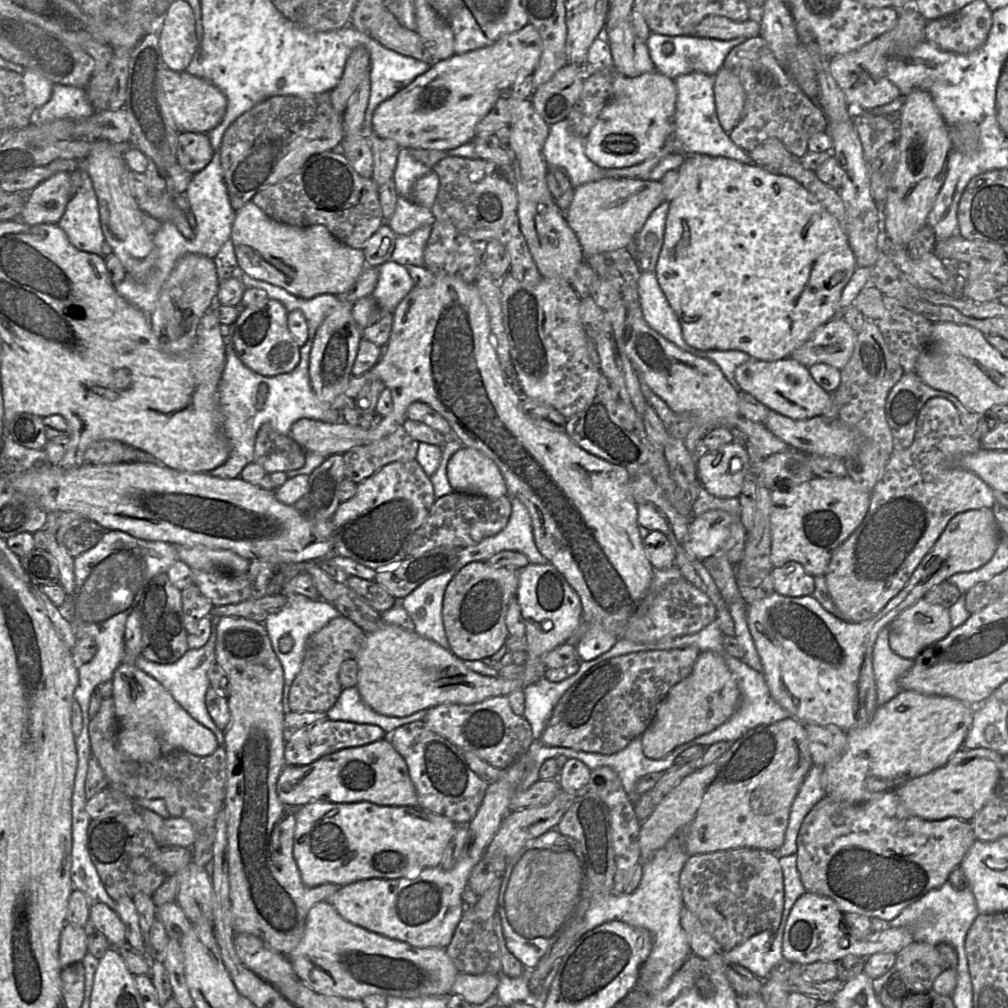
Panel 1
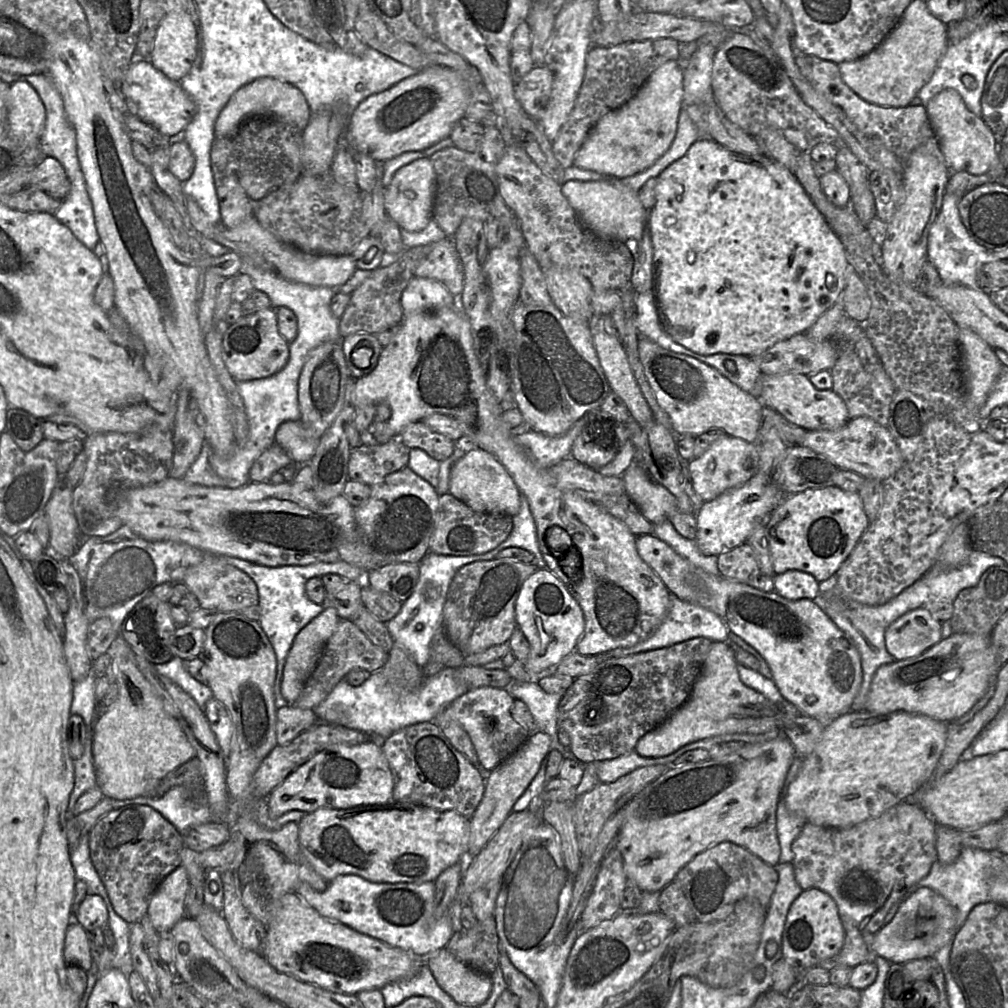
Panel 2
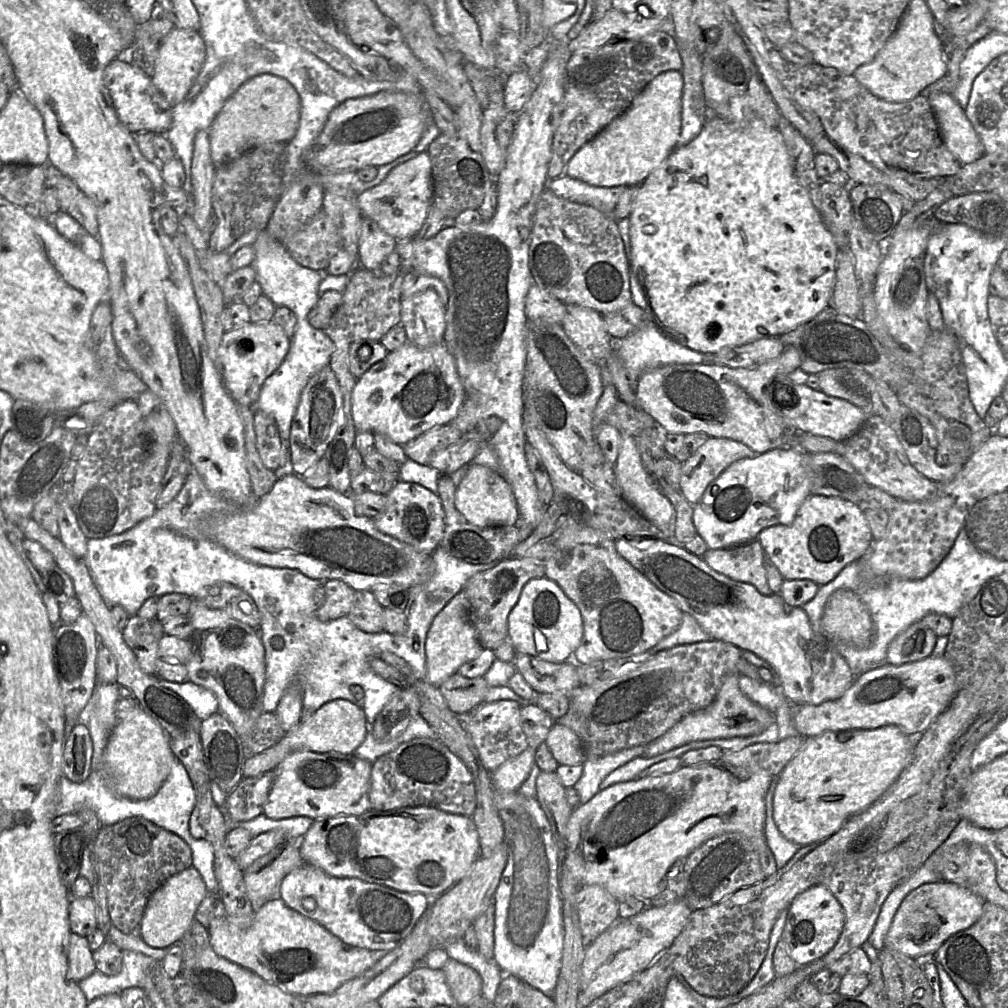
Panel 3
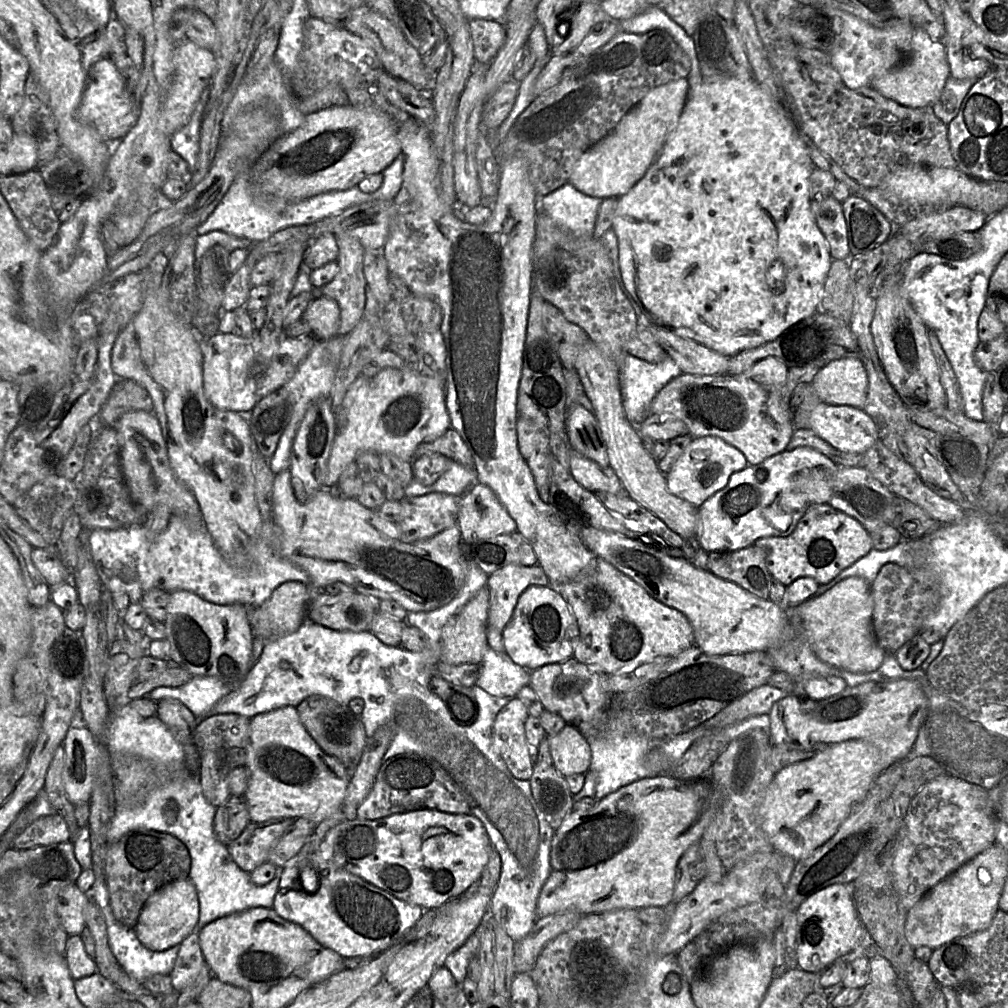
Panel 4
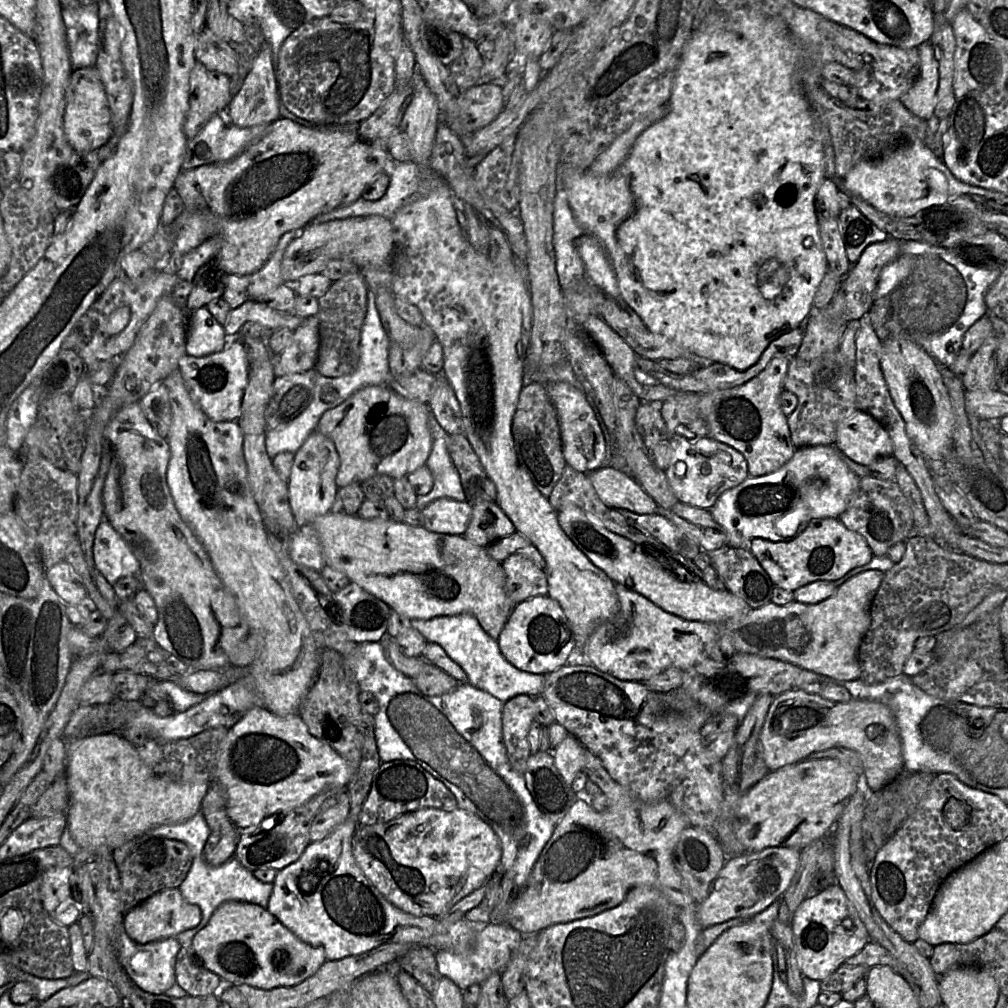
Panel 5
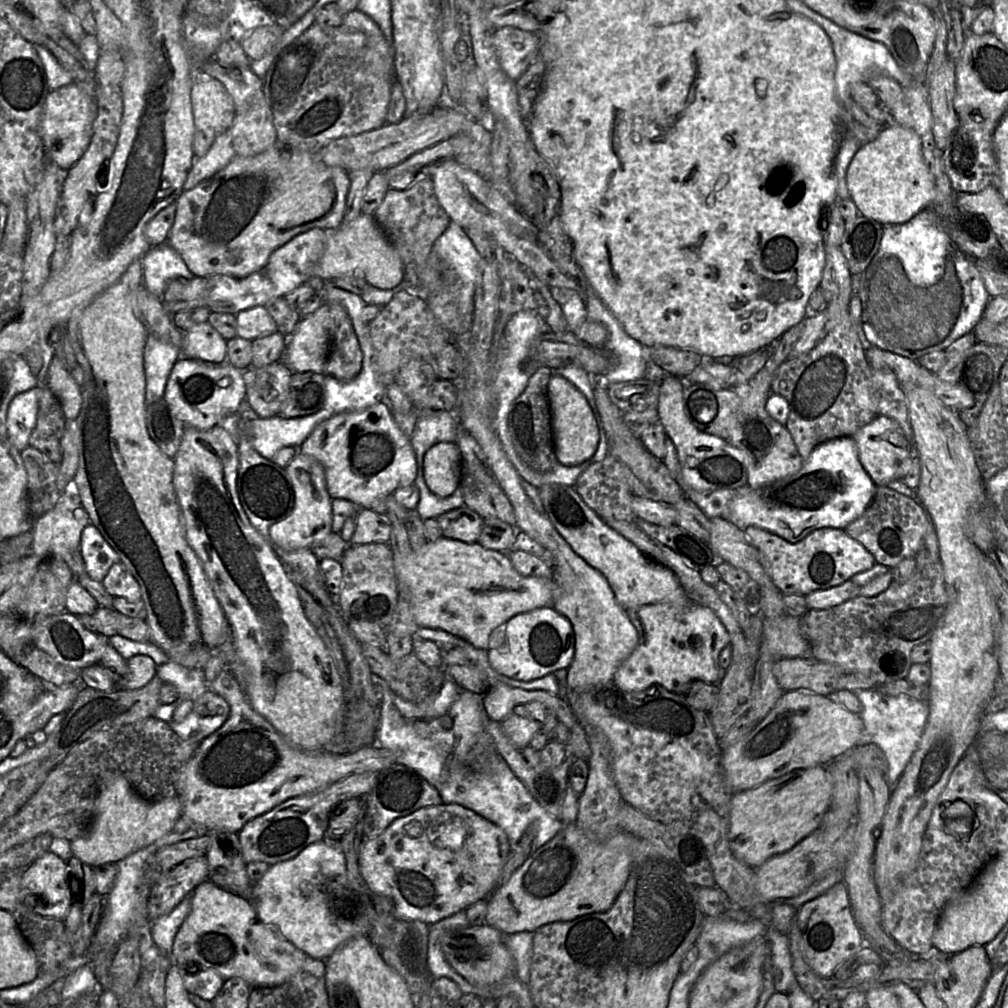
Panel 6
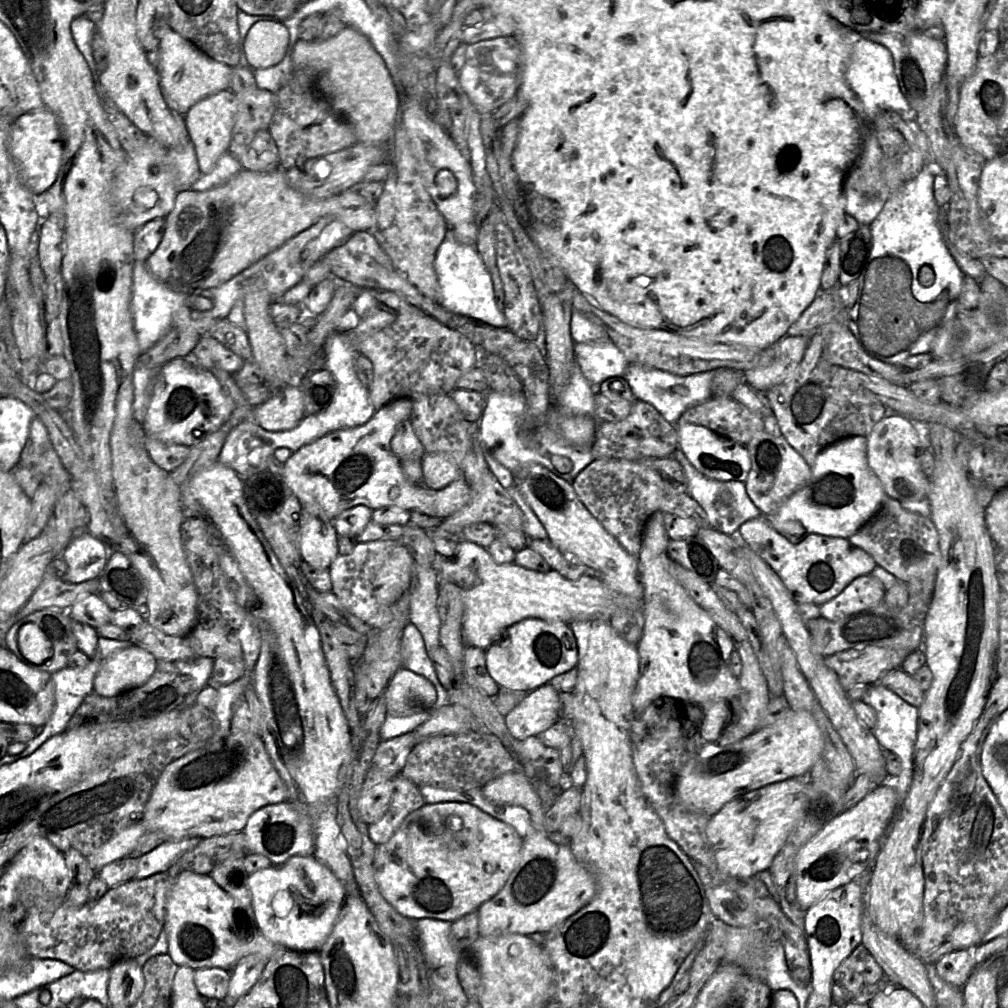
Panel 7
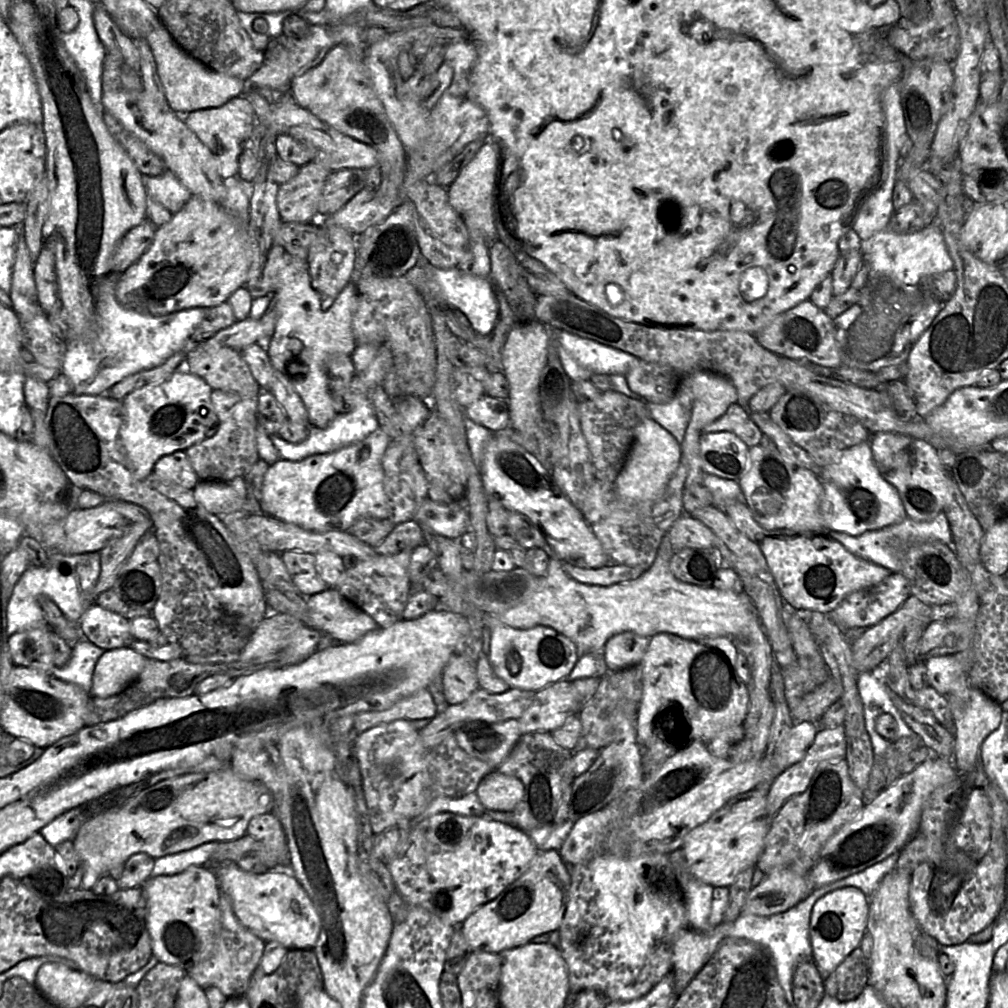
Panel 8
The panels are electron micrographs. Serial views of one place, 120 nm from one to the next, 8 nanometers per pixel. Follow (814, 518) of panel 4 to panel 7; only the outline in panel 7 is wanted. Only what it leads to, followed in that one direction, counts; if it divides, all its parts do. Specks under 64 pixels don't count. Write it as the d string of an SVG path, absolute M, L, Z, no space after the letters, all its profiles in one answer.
M764 515L745 521L739 527L737 534L772 567L797 603L812 603L820 606L837 596L854 579L871 574L877 566L875 559L869 553L847 538L811 533L798 543L793 543L773 528Z

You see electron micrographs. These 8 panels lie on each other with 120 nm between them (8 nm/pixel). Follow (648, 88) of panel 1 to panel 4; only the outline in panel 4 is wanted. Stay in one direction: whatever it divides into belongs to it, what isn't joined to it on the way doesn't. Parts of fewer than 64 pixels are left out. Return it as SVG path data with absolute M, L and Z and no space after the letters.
M686 78L650 90L606 136L582 154L573 167L570 183L580 192L602 201L629 192L657 159L666 139L676 129L688 91Z

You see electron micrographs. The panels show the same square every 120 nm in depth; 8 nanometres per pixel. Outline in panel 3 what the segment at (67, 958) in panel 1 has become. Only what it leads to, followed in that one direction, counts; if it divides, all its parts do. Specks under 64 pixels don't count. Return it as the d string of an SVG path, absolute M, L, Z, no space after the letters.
M71 932L68 949L68 972L70 978L79 982L89 977L95 970L96 965L87 938Z

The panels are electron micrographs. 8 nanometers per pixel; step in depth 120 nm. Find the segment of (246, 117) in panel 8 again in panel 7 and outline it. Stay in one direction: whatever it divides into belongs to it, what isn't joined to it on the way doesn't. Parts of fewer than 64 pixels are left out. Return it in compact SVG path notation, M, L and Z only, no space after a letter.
M222 90L197 102L184 116L202 174L210 173L218 159L229 151L237 108L236 94L231 90Z

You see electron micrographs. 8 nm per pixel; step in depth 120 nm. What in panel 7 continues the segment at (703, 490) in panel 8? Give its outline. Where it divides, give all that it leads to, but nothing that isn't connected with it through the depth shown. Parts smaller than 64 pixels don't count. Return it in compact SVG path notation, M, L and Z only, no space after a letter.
M646 457L637 461L597 459L576 476L572 486L588 511L634 557L640 553L648 519L660 511L663 500L688 493L687 477L674 457Z

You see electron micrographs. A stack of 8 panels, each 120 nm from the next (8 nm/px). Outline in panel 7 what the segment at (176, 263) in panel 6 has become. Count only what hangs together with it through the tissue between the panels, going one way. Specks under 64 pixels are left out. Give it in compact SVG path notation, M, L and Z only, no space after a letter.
M136 261L132 275L131 313L141 354L153 347L173 324L173 315L189 296L157 279L144 261Z

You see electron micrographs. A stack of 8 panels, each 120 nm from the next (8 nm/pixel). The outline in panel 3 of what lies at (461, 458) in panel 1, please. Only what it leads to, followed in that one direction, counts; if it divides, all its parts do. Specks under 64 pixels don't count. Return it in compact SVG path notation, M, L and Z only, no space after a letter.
M470 463L455 491L455 507L468 522L478 527L516 526L517 504L510 484L498 471L488 466Z

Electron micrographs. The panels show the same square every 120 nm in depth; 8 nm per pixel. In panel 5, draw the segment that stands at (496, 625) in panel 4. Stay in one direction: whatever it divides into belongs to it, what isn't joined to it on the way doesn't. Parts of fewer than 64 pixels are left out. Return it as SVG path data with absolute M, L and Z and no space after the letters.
M513 554L501 565L505 576L506 594L512 608L526 599L547 594L548 584L544 569L528 557Z

